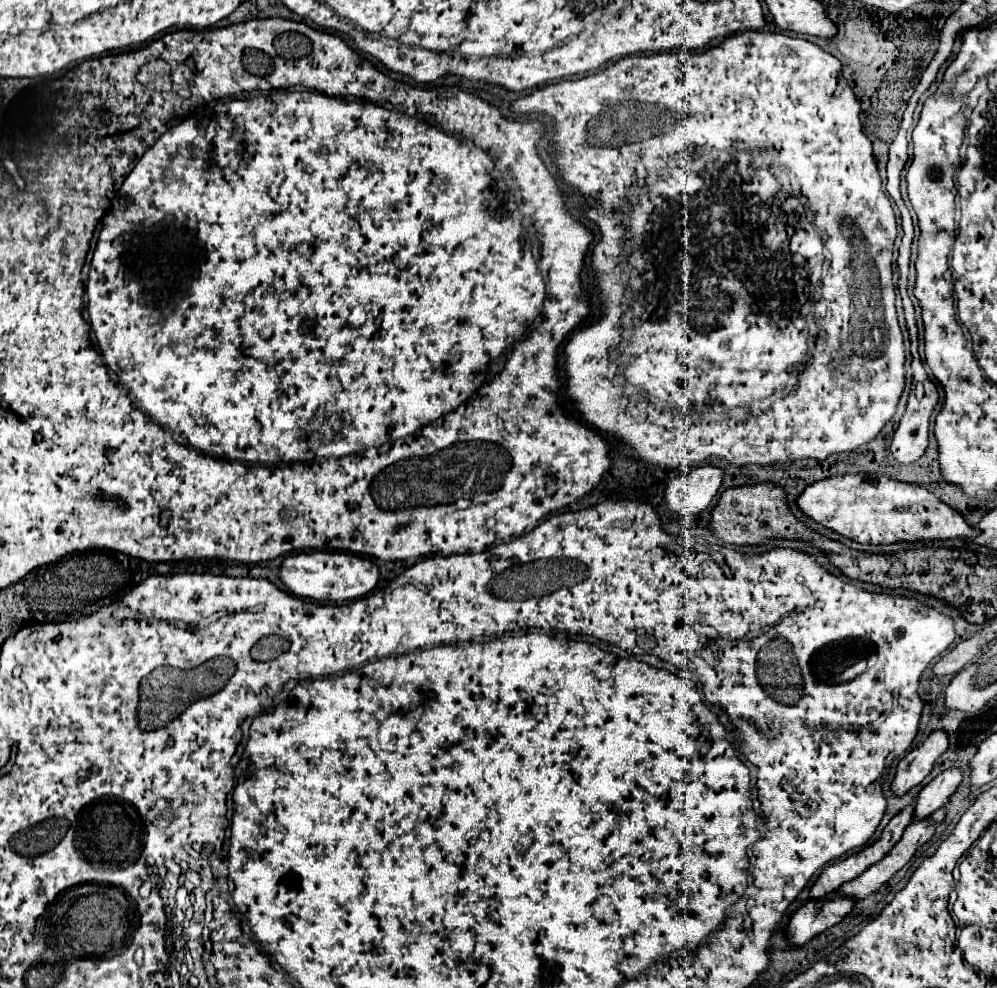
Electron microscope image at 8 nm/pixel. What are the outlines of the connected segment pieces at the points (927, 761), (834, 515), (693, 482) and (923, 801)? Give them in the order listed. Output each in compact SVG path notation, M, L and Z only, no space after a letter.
M932 732L916 750L910 750L896 766L896 776L890 784L894 796L906 794L910 788L918 786L932 770L934 760L948 748L946 732Z
M854 474L826 478L806 486L806 490L796 498L796 504L814 522L860 544L894 544L978 536L978 528L968 526L966 520L958 516L958 512L942 504L936 496L930 496L926 488L918 488L916 484L898 484L886 476L878 476L878 480L864 480L862 476Z
M716 466L694 468L688 474L676 476L668 482L664 492L664 502L670 512L676 512L684 518L706 510L722 484L724 472Z
M958 768L946 770L940 776L936 776L932 782L928 782L916 798L912 822L930 818L938 808L942 808L948 802L948 798L952 796L952 792L960 782L962 782L962 772Z

